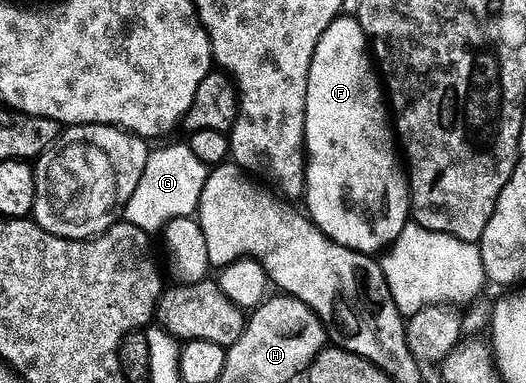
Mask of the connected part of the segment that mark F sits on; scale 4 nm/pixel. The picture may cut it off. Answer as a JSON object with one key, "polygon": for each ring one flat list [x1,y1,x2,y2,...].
{"polygon":[[339,16,321,35,321,43,317,43,317,51,313,51,313,63,309,67,309,95,307,96,307,122,305,131,307,139,305,142,305,152,307,154,307,187,305,190,305,212,310,217,311,222,320,229,329,239,336,241,341,247,349,247,358,253,368,255,379,255,391,248,396,239,405,231,405,227,412,220,411,211,411,183,408,170,401,160,401,149,397,144,397,134,393,128,393,117,389,112,388,102,385,100,385,89,381,84,380,74,373,64,373,54,369,48,369,42,365,31,361,28,358,20,354,16]]}

